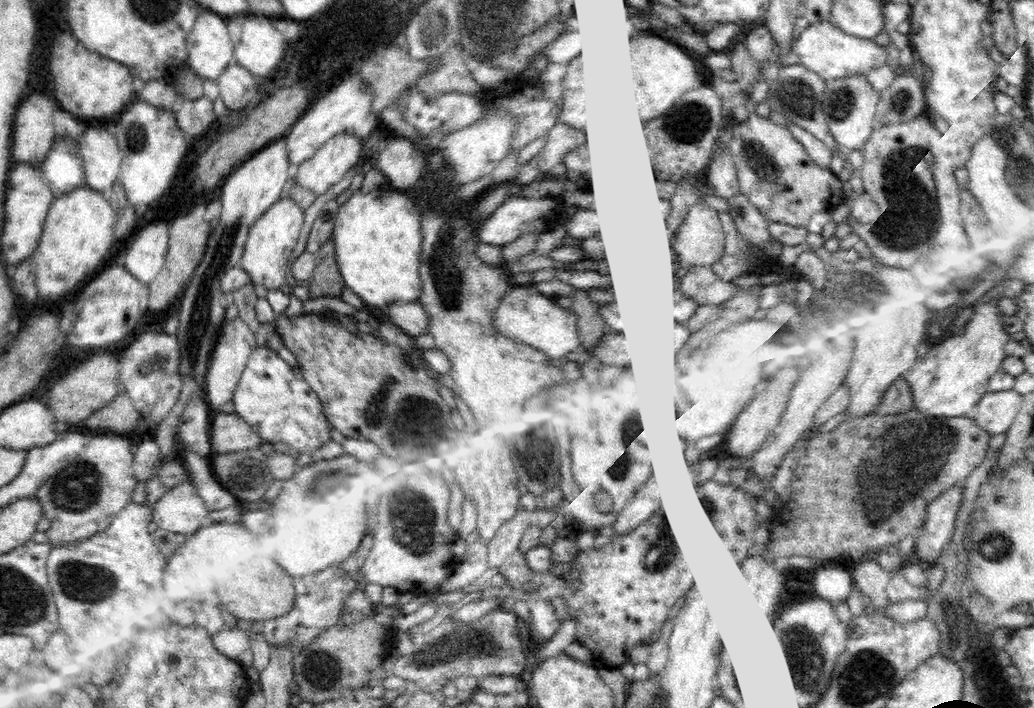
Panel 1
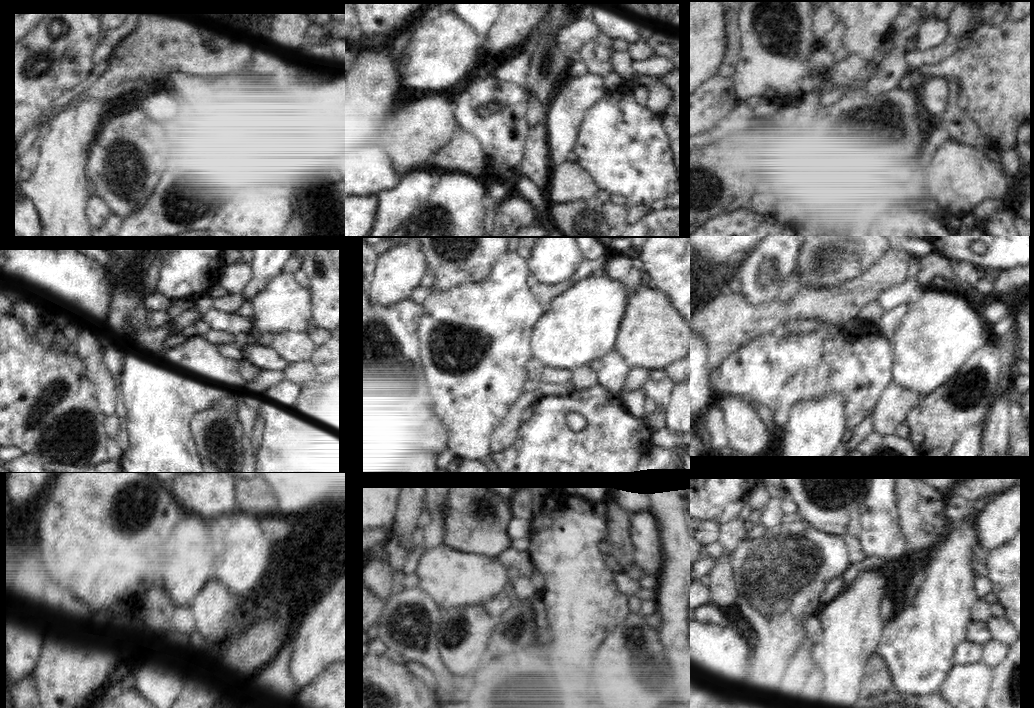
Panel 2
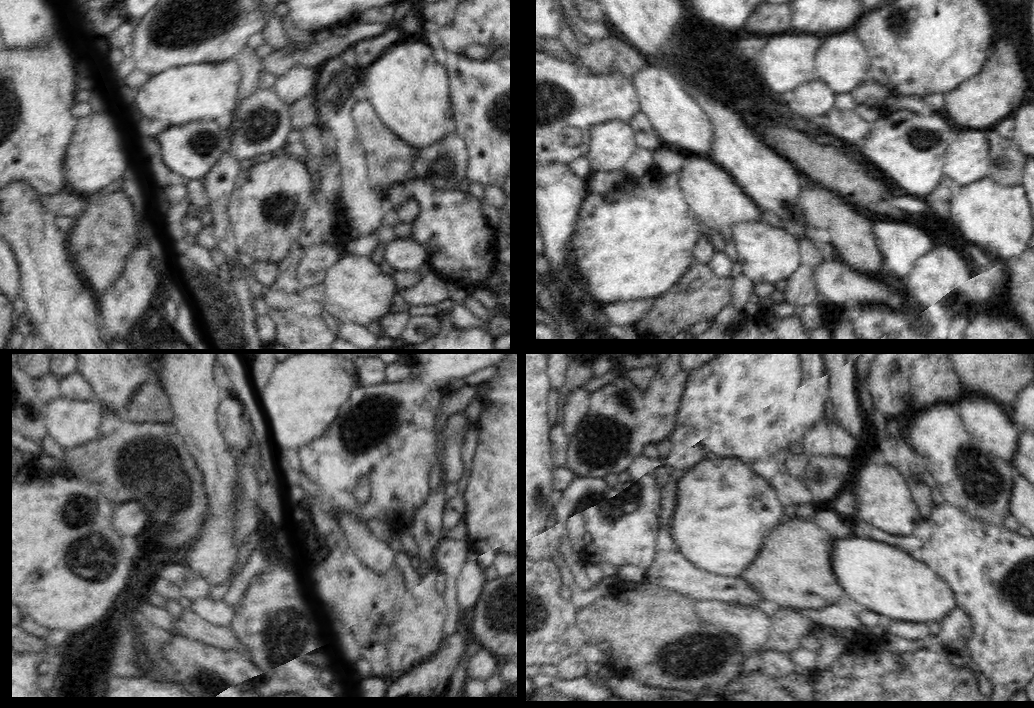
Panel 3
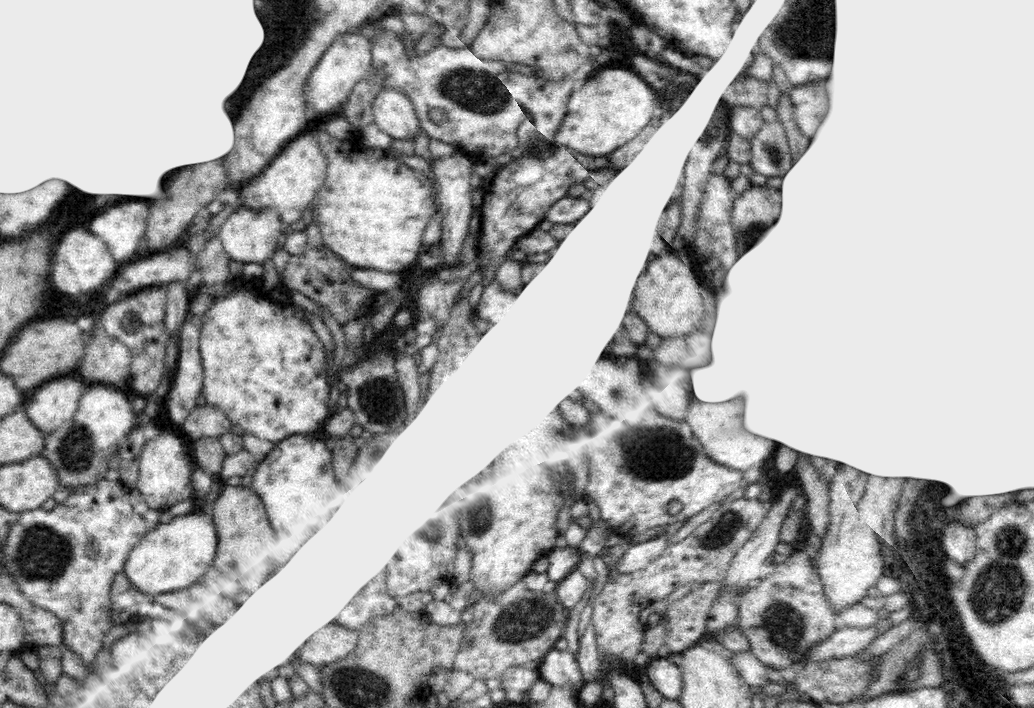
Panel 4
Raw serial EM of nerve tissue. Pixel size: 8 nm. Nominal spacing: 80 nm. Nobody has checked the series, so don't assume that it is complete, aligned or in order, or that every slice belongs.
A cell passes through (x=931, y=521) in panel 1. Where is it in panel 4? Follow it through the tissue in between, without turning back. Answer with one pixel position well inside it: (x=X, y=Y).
(x=957, y=540)

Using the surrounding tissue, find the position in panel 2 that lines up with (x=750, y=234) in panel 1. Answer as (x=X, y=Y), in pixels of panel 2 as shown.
(x=331, y=292)

